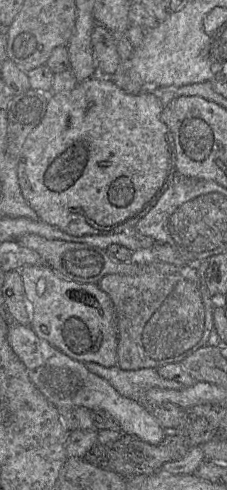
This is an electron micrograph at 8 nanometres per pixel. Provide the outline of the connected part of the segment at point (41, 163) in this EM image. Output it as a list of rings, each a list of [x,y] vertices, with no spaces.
[[[96,73],[85,81],[78,82],[69,92],[49,94],[47,110],[38,126],[26,138],[17,162],[18,182],[23,197],[35,210],[39,219],[73,235],[114,234],[134,231],[138,221],[156,204],[175,174],[175,148],[173,136],[161,119],[163,104],[154,90],[129,94],[118,87],[112,79]]]

